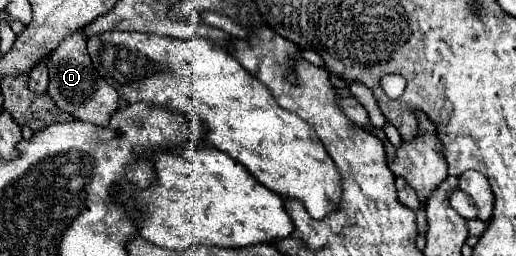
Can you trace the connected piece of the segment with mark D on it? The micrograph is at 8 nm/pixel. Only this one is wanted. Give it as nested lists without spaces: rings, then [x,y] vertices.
[[[84,29],[72,31],[68,37],[64,37],[64,41],[52,51],[48,69],[50,69],[48,95],[56,101],[56,105],[60,109],[64,109],[88,123],[94,123],[100,127],[108,125],[110,115],[118,109],[118,93],[96,73],[96,69],[88,57],[88,51],[86,51]]]

